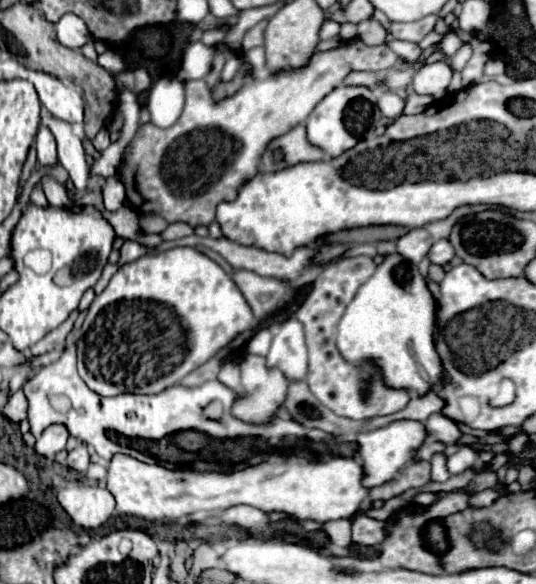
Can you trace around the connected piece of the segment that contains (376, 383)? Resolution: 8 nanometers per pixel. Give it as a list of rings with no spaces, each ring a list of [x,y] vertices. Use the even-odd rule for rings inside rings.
[[[356,256],[356,258],[342,258],[336,264],[330,264],[322,270],[322,274],[314,280],[310,294],[306,296],[304,304],[298,308],[296,318],[304,324],[306,332],[306,346],[308,346],[308,376],[306,382],[328,406],[334,414],[346,416],[352,420],[368,420],[374,416],[384,416],[384,414],[394,414],[402,410],[408,400],[410,400],[410,390],[396,390],[386,386],[382,370],[372,362],[360,362],[352,364],[342,358],[342,354],[336,348],[336,326],[352,298],[356,296],[356,290],[376,272],[376,264],[370,256]]]

